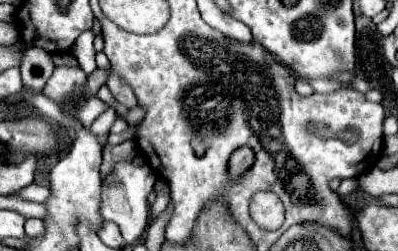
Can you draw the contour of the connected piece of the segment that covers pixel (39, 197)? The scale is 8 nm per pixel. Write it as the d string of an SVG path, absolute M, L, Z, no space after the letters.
M32 184L32 186L26 186L24 190L20 190L18 196L24 198L24 200L32 200L32 202L46 202L46 200L52 196L52 192L50 192L50 188L46 188L46 186Z

